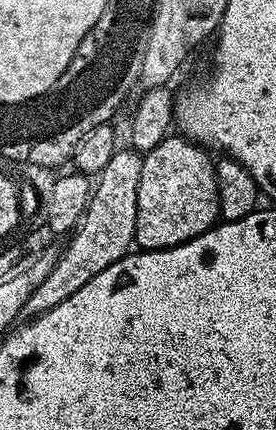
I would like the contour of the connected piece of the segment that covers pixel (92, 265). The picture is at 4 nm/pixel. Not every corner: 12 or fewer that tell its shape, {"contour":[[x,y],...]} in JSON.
{"contour":[[118,148],[49,276],[37,318],[135,243],[143,155]]}

